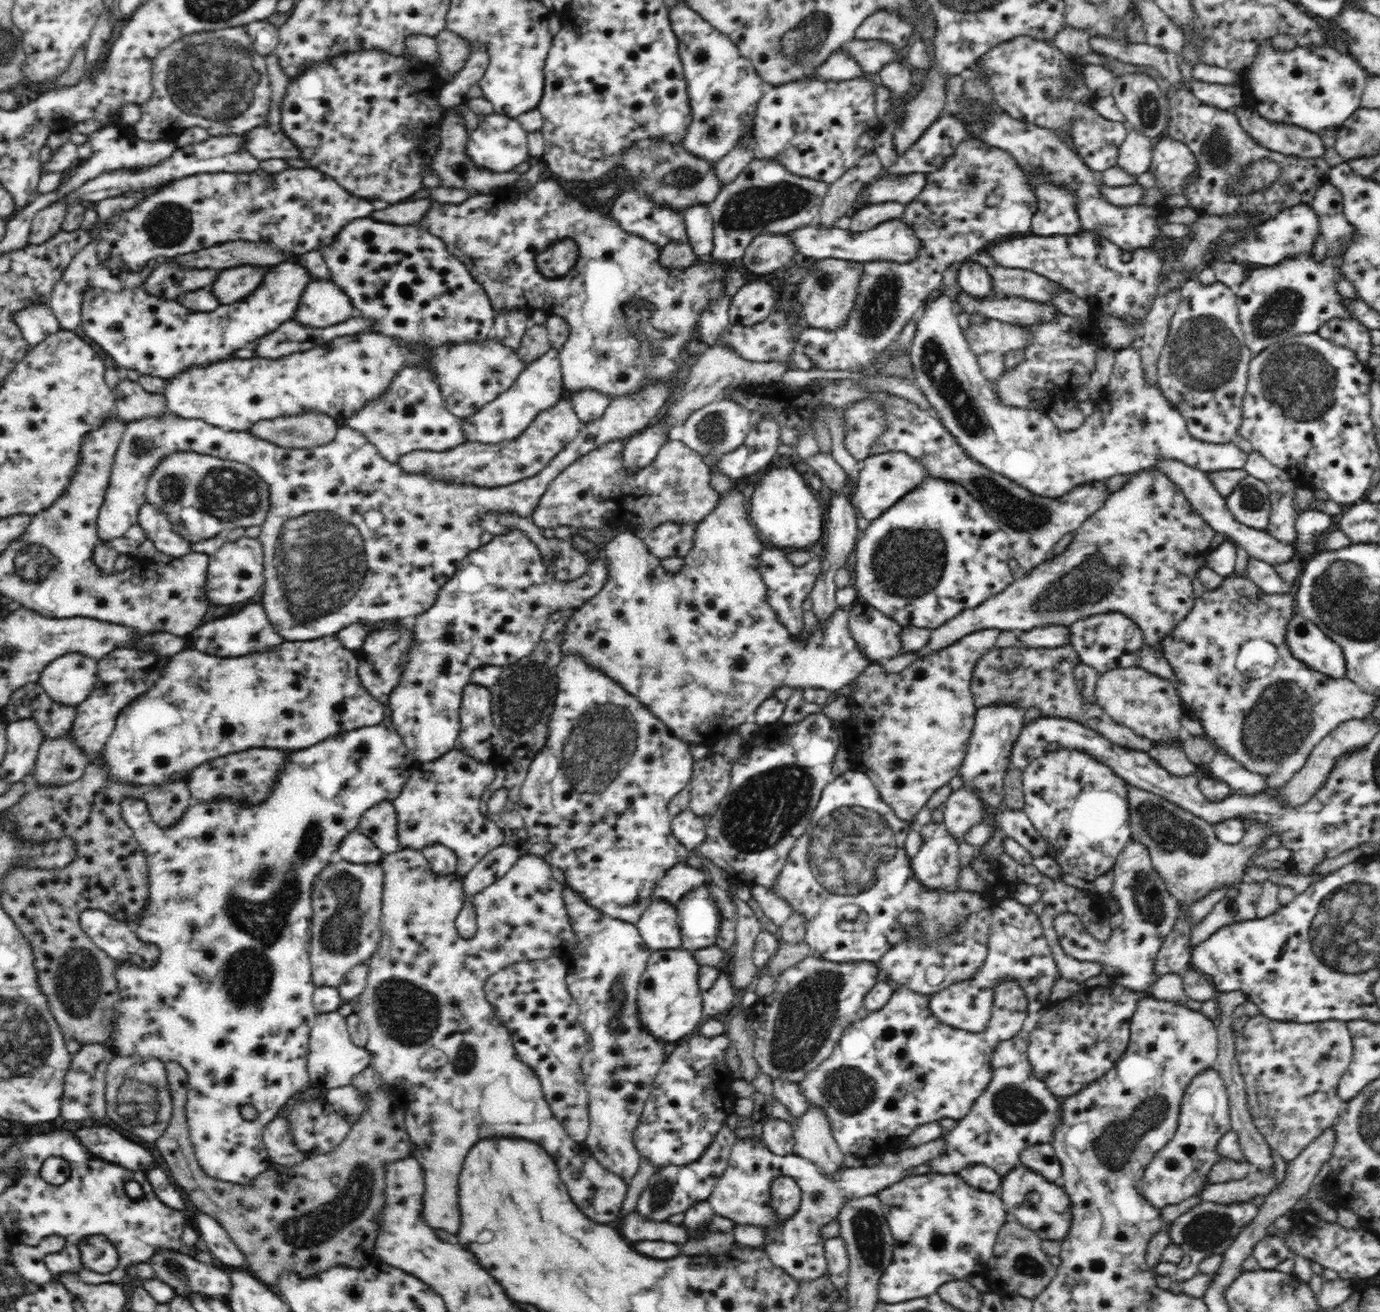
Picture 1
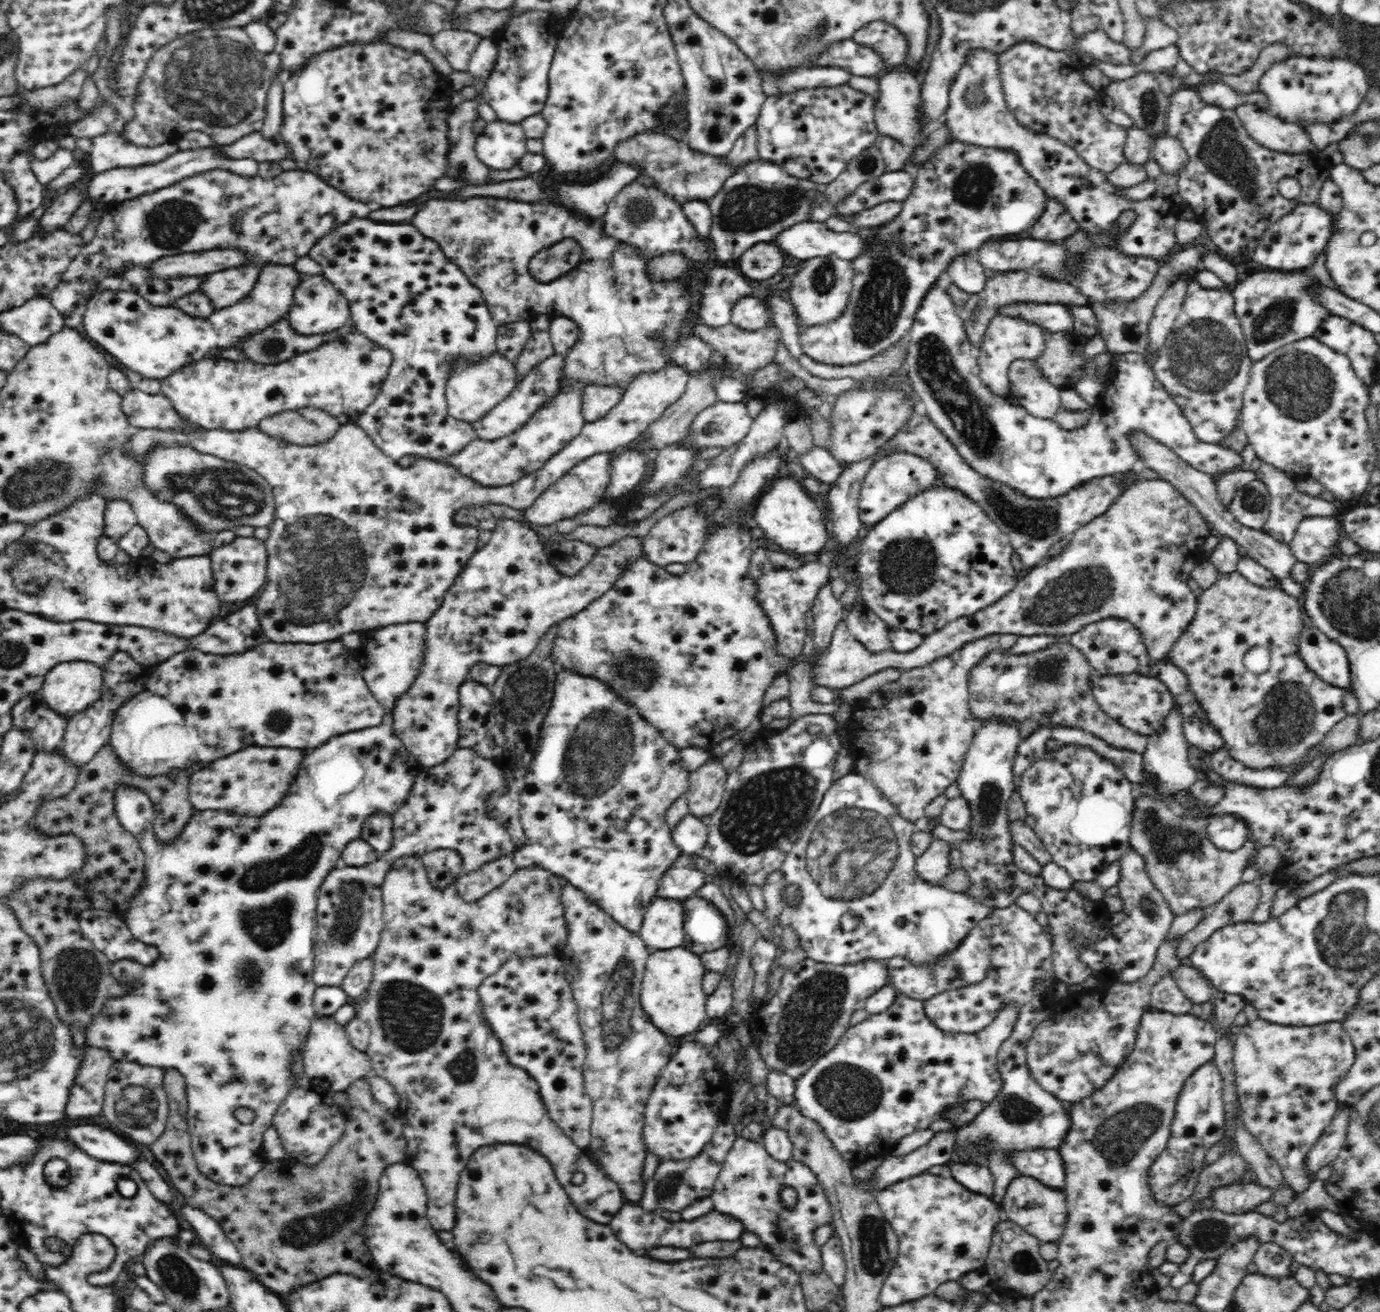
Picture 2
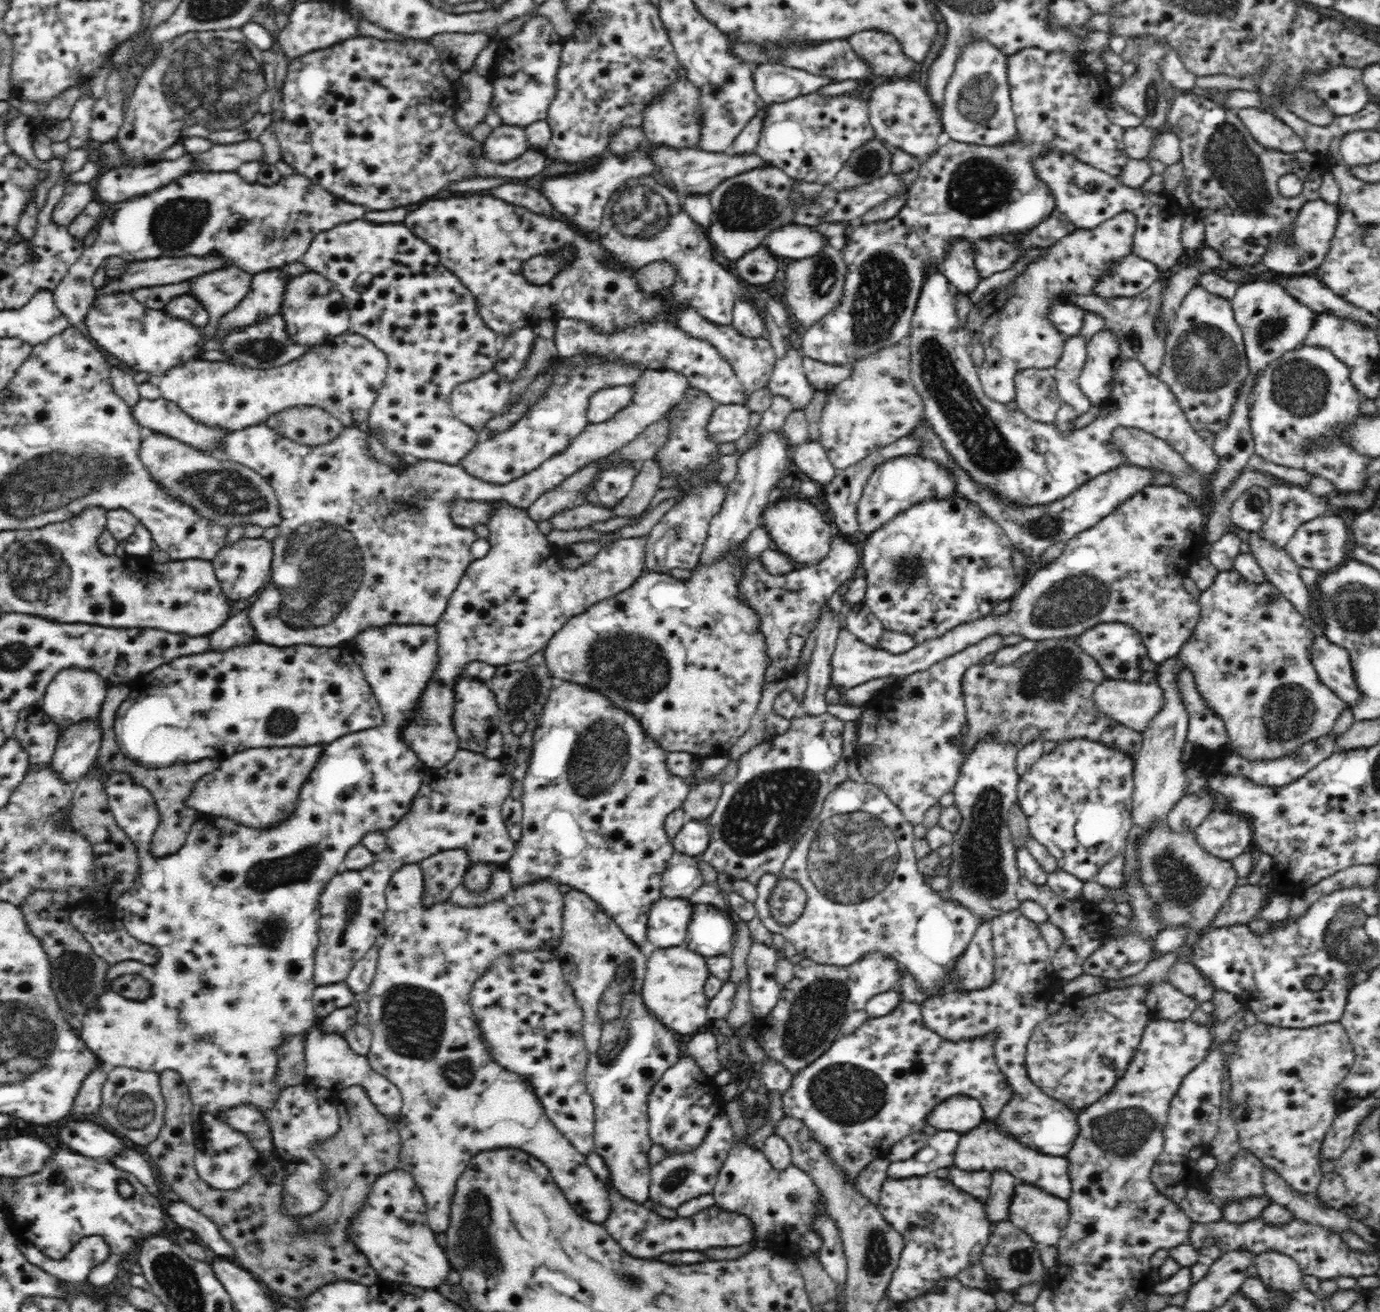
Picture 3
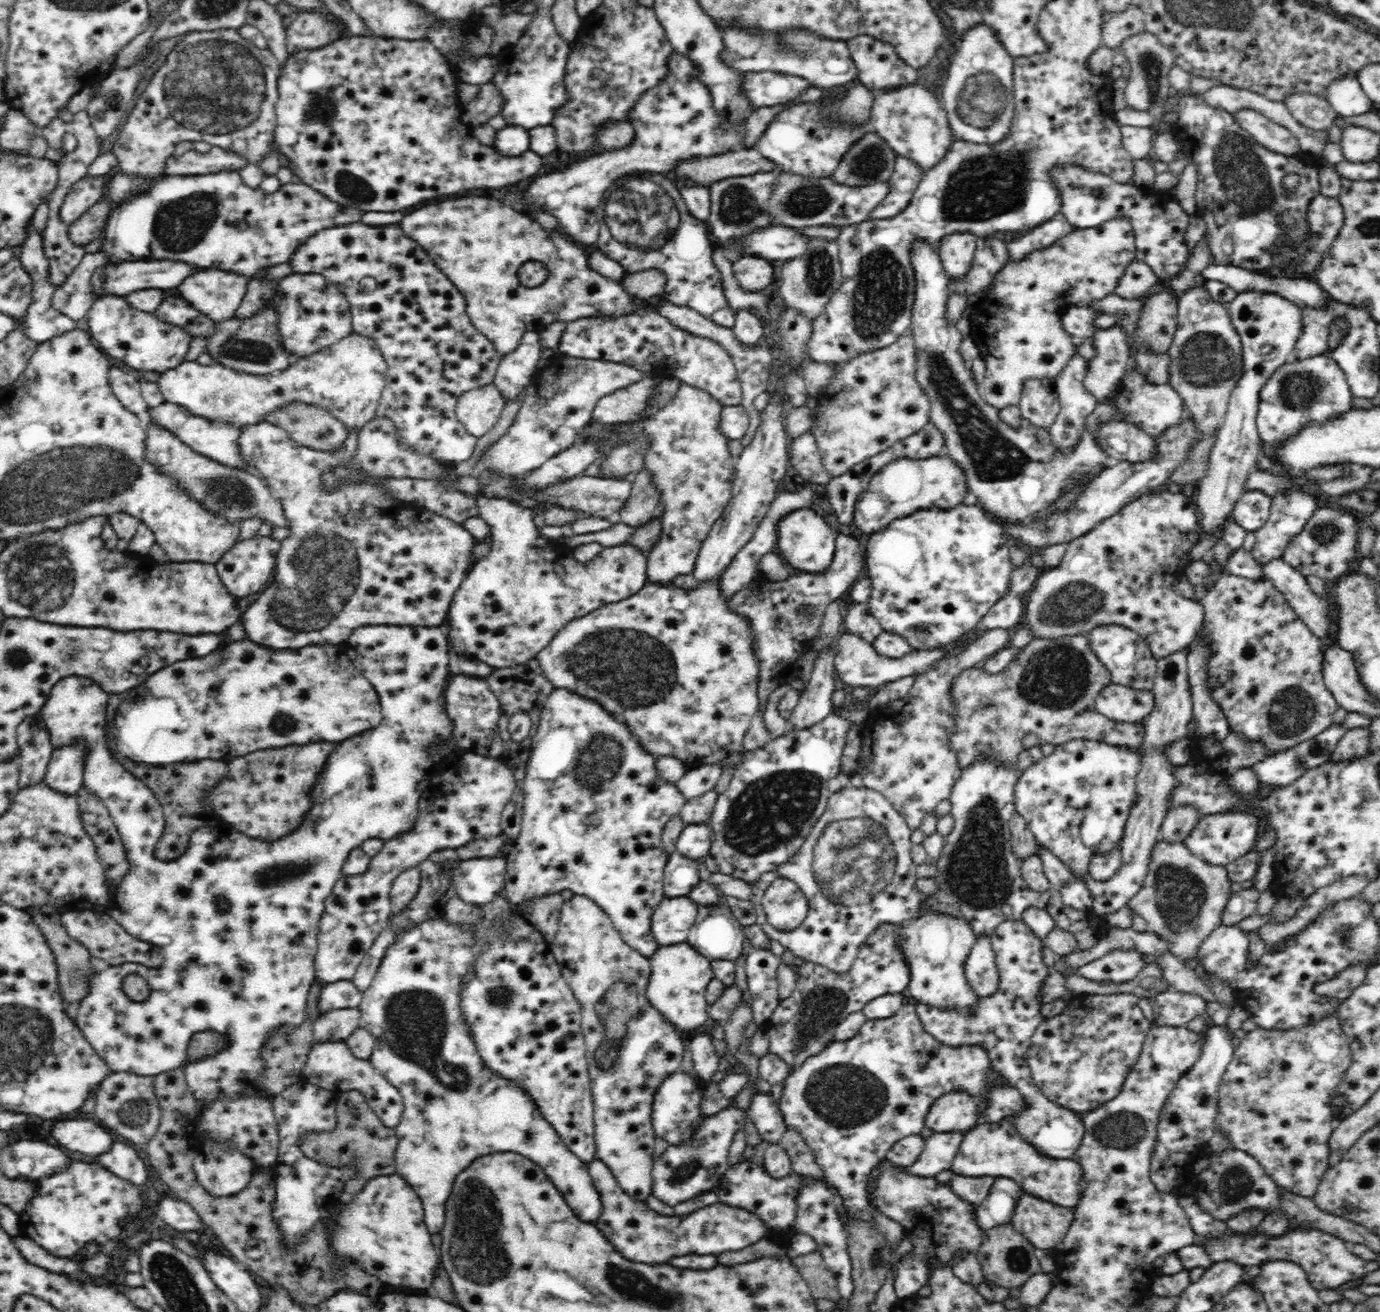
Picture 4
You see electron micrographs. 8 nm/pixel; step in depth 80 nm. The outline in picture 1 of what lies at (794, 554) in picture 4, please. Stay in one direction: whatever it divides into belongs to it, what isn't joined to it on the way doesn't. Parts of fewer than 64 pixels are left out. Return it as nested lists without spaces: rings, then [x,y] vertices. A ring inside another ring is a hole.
[[[795,467],[774,468],[757,480],[748,516],[756,524],[755,528],[763,540],[785,551],[808,549],[824,536],[822,532],[822,508],[814,494],[810,492],[806,477]]]

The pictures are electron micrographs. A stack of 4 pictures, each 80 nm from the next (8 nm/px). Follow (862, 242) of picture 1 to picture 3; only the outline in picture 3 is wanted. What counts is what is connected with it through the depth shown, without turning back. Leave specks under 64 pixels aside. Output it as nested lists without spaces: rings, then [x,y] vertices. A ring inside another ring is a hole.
[[[787,225],[774,230],[762,242],[775,257],[791,258],[792,261],[808,258],[826,246],[828,240],[824,240],[812,227]]]

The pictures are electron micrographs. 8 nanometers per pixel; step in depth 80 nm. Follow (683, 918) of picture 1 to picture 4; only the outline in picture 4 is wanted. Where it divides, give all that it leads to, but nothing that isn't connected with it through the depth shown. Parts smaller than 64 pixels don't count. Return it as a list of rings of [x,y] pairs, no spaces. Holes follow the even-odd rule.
[[[727,904],[699,905],[698,918],[690,927],[687,943],[711,961],[732,961],[734,964],[743,956],[743,926],[734,918]]]

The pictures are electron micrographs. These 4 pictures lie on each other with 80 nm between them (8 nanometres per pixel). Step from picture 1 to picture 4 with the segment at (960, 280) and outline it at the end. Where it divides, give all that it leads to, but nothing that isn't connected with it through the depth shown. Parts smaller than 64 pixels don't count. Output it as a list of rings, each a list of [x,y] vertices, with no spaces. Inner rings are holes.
[[[955,233],[942,239],[938,246],[939,257],[948,277],[954,280],[966,277],[974,260],[977,240],[969,233]]]

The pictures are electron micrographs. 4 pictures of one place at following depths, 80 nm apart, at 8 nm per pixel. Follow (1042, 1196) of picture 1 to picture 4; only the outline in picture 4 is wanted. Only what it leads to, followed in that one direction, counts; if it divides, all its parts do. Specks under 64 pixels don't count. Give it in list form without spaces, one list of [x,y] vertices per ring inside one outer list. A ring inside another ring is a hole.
[[[1024,1194],[1011,1216],[1013,1227],[1022,1233],[1037,1251],[1054,1249],[1067,1233],[1075,1213],[1073,1209]]]

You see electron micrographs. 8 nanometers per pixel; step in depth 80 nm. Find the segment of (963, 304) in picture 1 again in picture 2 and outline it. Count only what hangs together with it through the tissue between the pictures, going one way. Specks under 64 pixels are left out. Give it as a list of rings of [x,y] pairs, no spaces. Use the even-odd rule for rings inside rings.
[[[1015,303],[1007,306],[1005,309],[1000,308],[999,314],[1003,311],[1003,314],[1007,314],[1008,316],[1021,316],[1026,320],[1041,324],[1042,328],[1047,328],[1047,330],[1052,332],[1062,331],[1070,334],[1074,324],[1071,310],[1072,308],[1068,308],[1068,306],[1059,303]]]

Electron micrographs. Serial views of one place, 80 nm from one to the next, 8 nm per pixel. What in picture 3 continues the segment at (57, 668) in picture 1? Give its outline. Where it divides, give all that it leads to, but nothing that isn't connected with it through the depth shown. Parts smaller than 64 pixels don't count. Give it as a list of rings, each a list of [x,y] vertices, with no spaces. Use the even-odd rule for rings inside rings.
[[[70,667],[60,670],[46,687],[43,702],[40,704],[42,713],[49,722],[58,727],[60,735],[71,724],[94,722],[102,711],[109,685],[96,671],[89,668]]]

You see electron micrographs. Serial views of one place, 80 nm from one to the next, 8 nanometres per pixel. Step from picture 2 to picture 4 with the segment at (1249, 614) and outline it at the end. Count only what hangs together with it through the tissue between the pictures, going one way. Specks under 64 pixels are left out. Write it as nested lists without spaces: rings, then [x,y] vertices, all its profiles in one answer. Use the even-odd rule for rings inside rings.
[[[1226,572],[1221,574],[1213,589],[1208,591],[1206,596],[1202,598],[1203,606],[1203,634],[1208,635],[1210,639],[1210,689],[1214,702],[1218,703],[1227,721],[1230,723],[1232,732],[1237,733],[1245,741],[1261,741],[1265,745],[1270,755],[1282,752],[1288,748],[1296,746],[1300,742],[1304,742],[1310,738],[1314,738],[1316,734],[1322,733],[1328,726],[1334,724],[1334,714],[1339,708],[1337,700],[1333,698],[1333,694],[1328,690],[1323,678],[1323,652],[1322,643],[1313,634],[1312,630],[1306,626],[1305,622],[1295,613],[1290,606],[1286,597],[1274,586],[1271,580],[1260,578],[1252,580],[1238,575],[1231,575]]]

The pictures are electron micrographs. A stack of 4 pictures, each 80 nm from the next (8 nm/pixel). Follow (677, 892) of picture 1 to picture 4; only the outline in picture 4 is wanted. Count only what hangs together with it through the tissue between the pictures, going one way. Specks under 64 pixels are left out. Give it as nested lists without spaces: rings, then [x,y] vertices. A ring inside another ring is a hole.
[[[676,851],[671,854],[663,874],[664,894],[668,898],[687,896],[700,884],[698,864],[700,861],[686,858]]]

